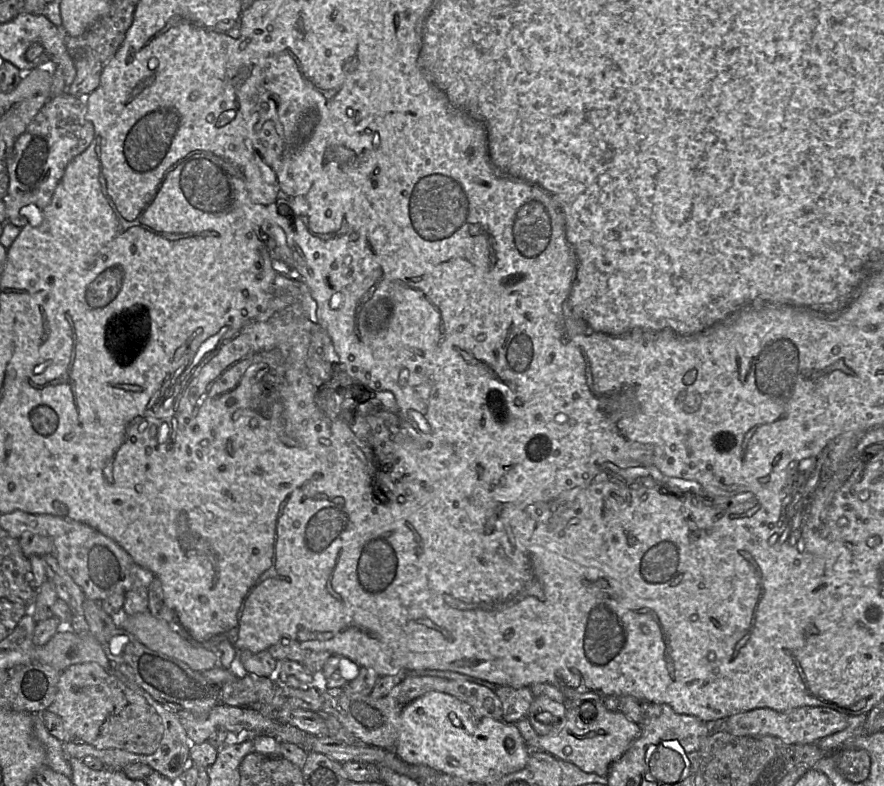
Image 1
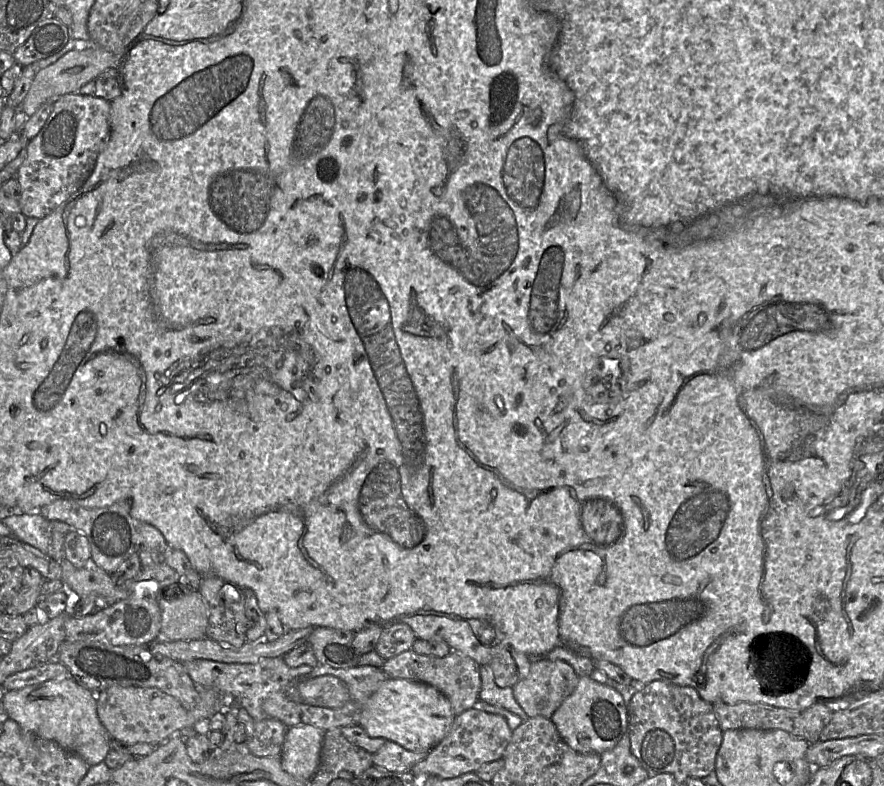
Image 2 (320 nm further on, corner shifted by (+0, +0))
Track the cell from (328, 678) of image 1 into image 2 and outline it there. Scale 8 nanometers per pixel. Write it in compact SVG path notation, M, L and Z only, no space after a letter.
M393 623L383 627L374 651L381 658L388 660L406 650L410 650L416 639L409 625L405 623Z

